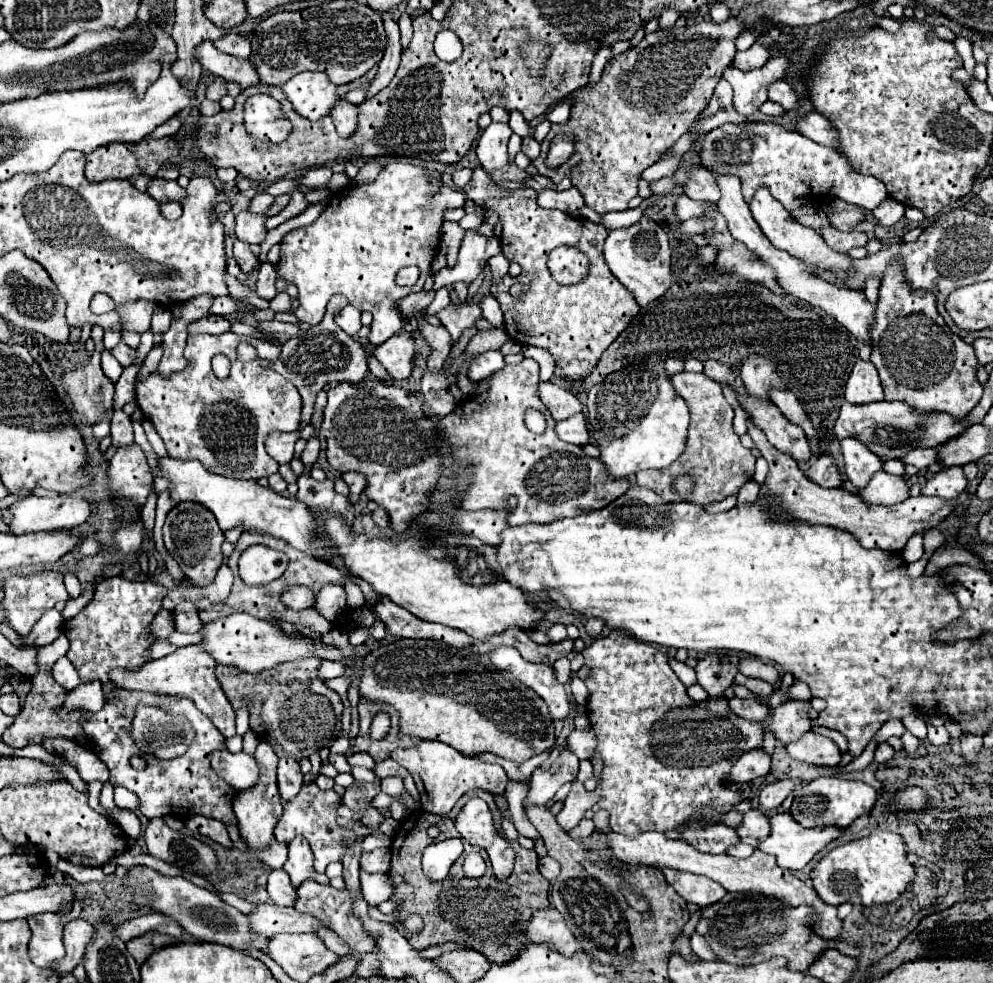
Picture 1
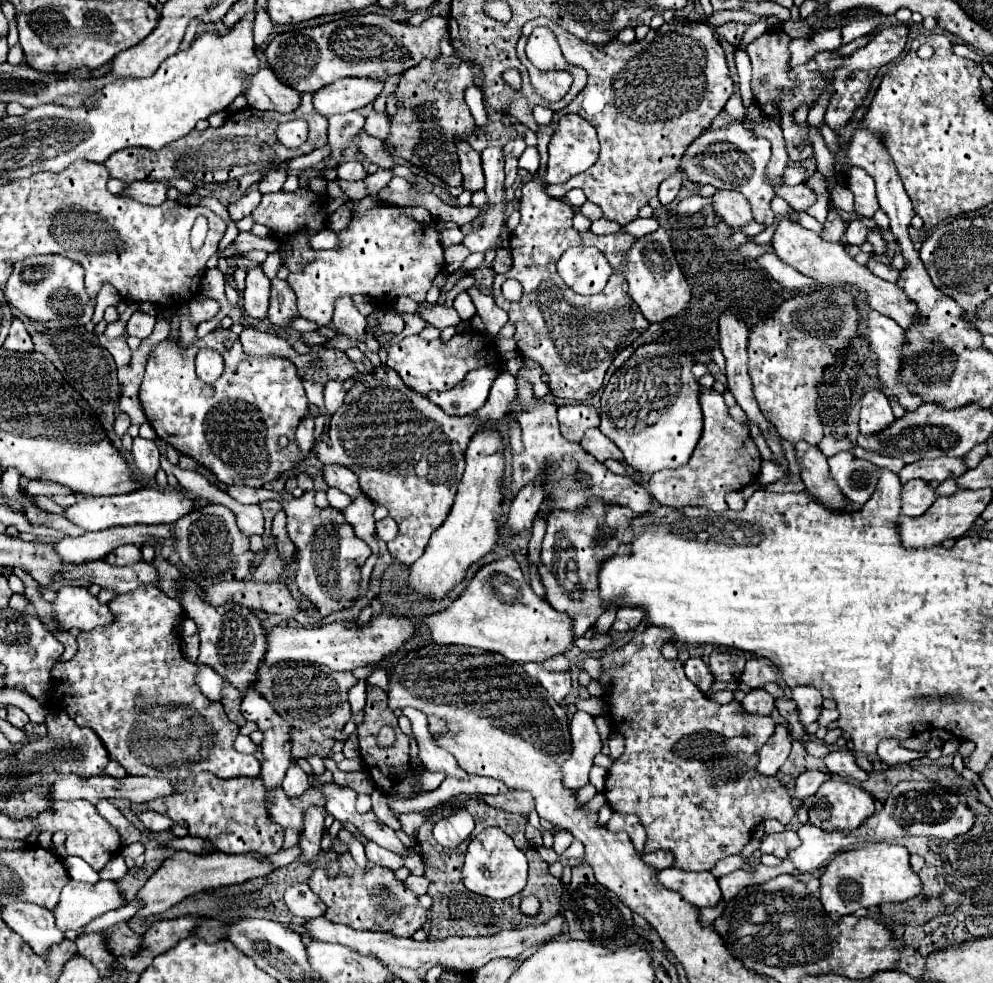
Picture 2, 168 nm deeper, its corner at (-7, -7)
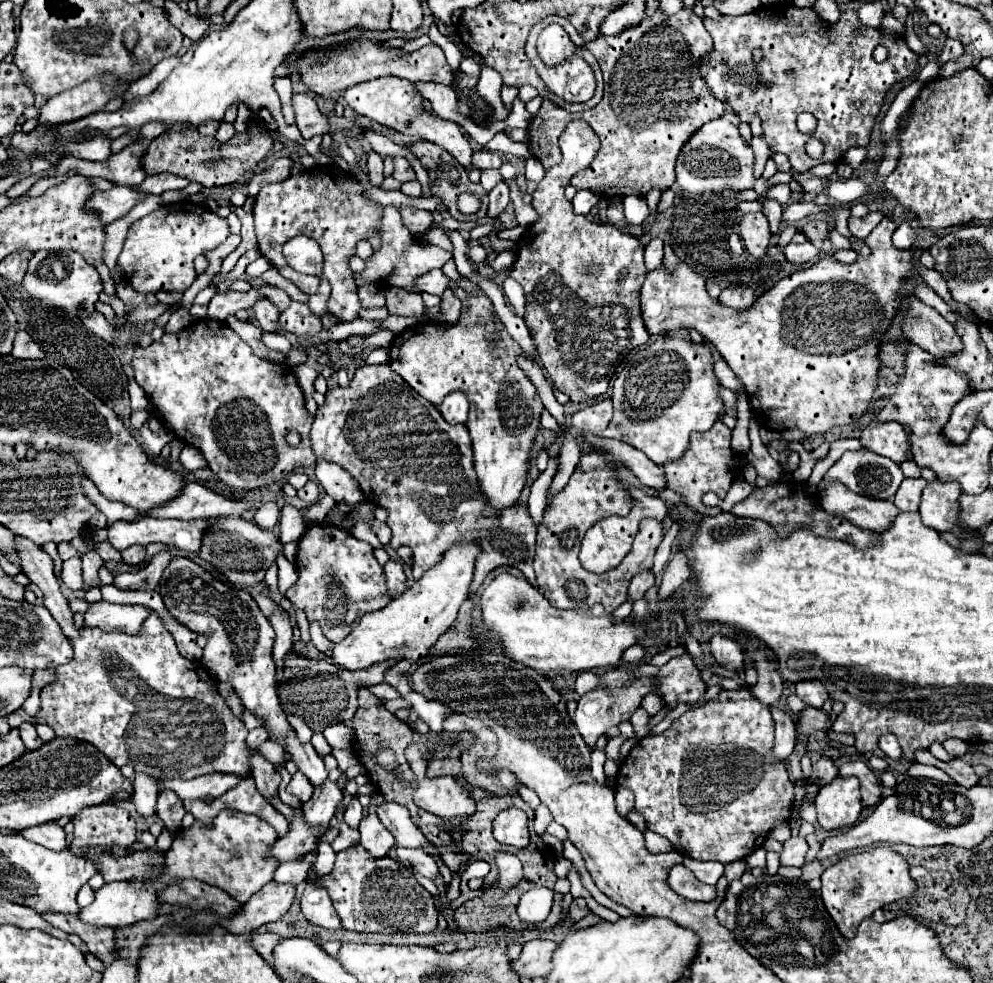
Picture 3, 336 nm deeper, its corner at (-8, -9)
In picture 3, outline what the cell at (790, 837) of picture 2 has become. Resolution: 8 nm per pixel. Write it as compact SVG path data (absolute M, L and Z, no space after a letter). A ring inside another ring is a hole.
M793 836L785 842L785 848L783 852L779 854L781 858L781 866L797 866L801 868L805 864L805 854L807 854L809 846L805 842L805 838L801 836Z

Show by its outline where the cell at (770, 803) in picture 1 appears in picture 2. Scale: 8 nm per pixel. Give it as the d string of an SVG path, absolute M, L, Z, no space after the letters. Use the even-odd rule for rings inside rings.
M804 772L794 780L794 798L804 800L808 796L814 796L816 790L826 782L830 776L824 772Z

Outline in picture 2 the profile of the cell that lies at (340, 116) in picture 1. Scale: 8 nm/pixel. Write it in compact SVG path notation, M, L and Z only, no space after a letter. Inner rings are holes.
M364 128L358 132L356 144L358 144L358 150L360 150L372 164L376 164L376 166L380 166L380 168L390 168L390 166L396 164L394 156L388 154L388 150L384 148L382 140L370 136Z

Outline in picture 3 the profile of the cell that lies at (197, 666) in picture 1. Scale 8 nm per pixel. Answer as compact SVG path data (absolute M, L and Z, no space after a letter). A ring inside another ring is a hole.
M267 740L265 744L261 744L261 746L259 746L259 752L261 752L267 760L271 760L273 764L283 764L283 760L285 760L283 748L281 748L277 742L271 742L271 740Z

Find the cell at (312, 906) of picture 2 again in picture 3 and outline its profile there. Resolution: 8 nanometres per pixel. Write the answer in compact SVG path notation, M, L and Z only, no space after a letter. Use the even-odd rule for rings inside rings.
M307 882L303 898L301 898L301 910L307 920L311 920L313 924L321 928L329 928L329 930L341 928L341 920L331 904L327 890L321 884Z

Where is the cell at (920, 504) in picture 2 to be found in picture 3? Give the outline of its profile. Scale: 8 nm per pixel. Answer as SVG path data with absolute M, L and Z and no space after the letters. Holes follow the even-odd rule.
M929 482L921 496L919 514L929 528L937 532L951 532L965 540L975 534L975 530L963 528L959 522L959 496L963 494L957 482Z

